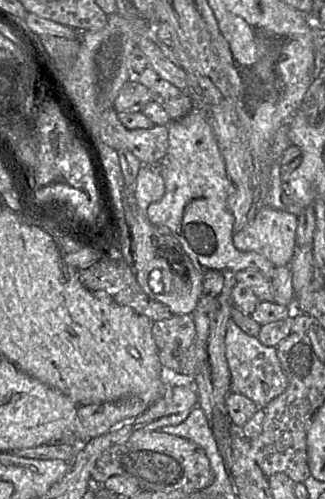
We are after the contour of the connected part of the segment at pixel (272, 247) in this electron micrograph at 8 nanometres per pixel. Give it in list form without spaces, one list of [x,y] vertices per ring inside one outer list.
[[[259,206],[254,219],[234,233],[233,244],[240,251],[251,251],[262,255],[274,266],[289,266],[299,247],[296,237],[297,227],[296,215],[269,206]]]

